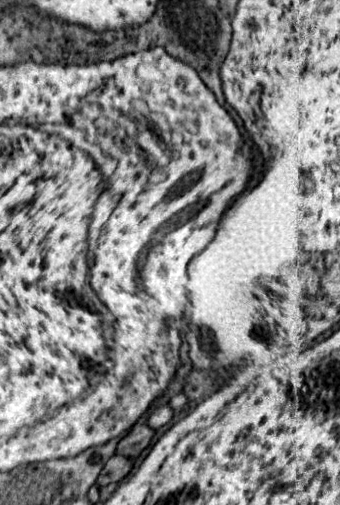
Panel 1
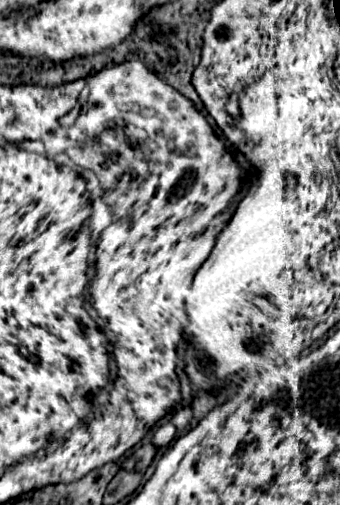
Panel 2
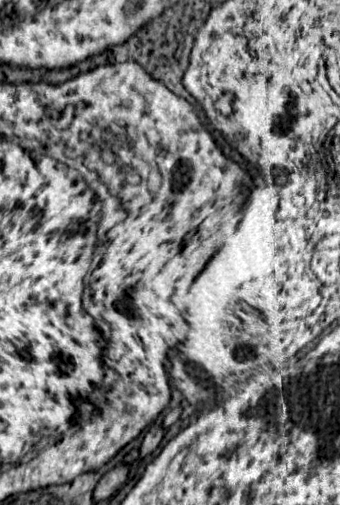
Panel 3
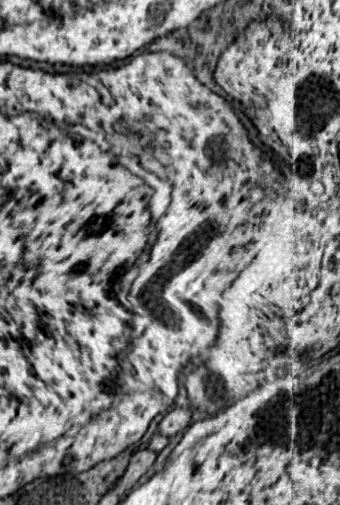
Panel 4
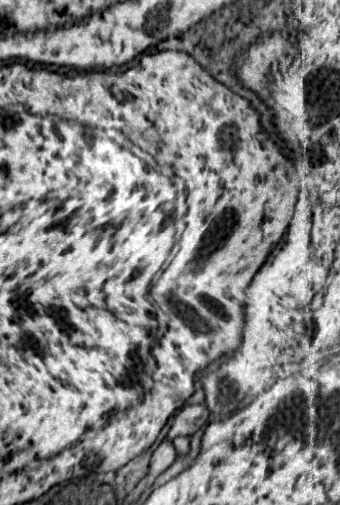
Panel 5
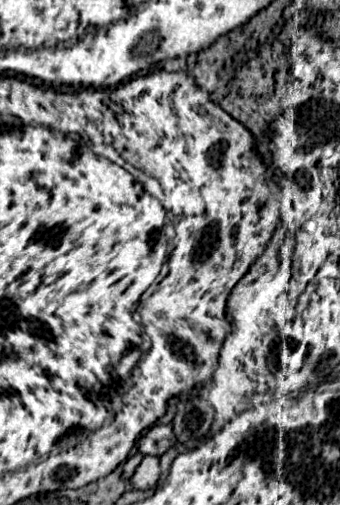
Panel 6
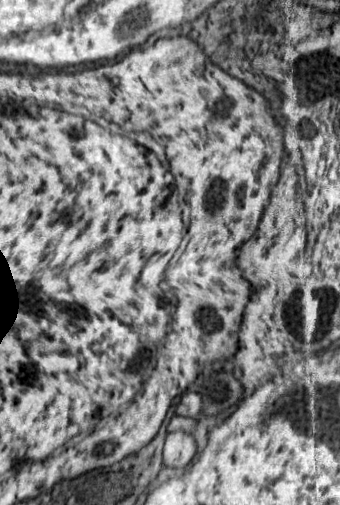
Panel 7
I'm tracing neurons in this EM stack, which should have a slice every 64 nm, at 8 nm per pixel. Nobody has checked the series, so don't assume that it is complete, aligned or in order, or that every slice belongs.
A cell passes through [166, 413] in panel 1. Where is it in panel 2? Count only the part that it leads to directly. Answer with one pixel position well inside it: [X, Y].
[164, 436]

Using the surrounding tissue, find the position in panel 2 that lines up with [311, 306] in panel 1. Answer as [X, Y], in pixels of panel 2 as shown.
[303, 311]

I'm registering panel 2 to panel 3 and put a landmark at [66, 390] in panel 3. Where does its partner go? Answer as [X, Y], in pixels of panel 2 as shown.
[78, 390]

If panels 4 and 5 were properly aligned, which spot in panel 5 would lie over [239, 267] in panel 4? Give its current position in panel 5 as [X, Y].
[253, 263]

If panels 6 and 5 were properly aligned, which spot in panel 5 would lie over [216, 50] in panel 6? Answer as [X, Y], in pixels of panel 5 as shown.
[221, 26]

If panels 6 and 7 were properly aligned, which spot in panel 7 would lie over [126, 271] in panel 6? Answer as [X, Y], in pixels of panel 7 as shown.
[141, 243]

